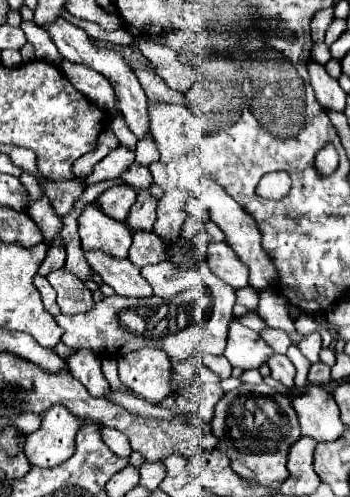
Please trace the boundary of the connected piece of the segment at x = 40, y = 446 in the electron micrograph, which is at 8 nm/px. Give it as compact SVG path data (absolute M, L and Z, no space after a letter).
M53 406L43 414L39 430L25 436L25 456L33 466L51 468L75 454L75 436L77 436L77 418L65 406Z

